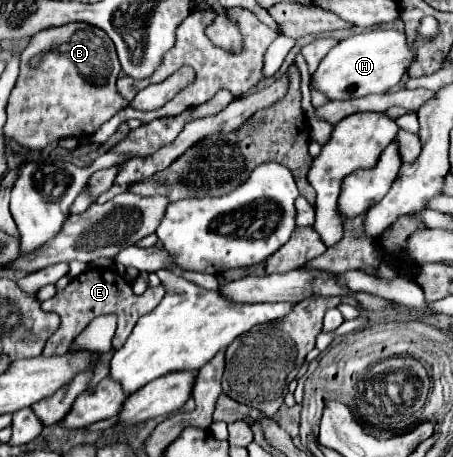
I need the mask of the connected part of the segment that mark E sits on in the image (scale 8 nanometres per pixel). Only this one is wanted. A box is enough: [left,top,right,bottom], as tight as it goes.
[37,267,164,357]

